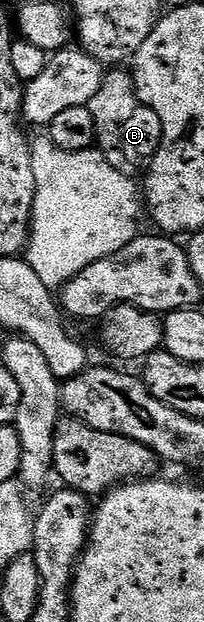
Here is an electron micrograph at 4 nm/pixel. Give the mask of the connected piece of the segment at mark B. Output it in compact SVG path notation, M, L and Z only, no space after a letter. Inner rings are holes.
M111 70L104 75L101 90L93 94L87 103L89 114L93 114L95 142L98 151L123 175L135 178L150 165L163 140L161 118L149 106L140 104L135 89L135 77L130 71Z

